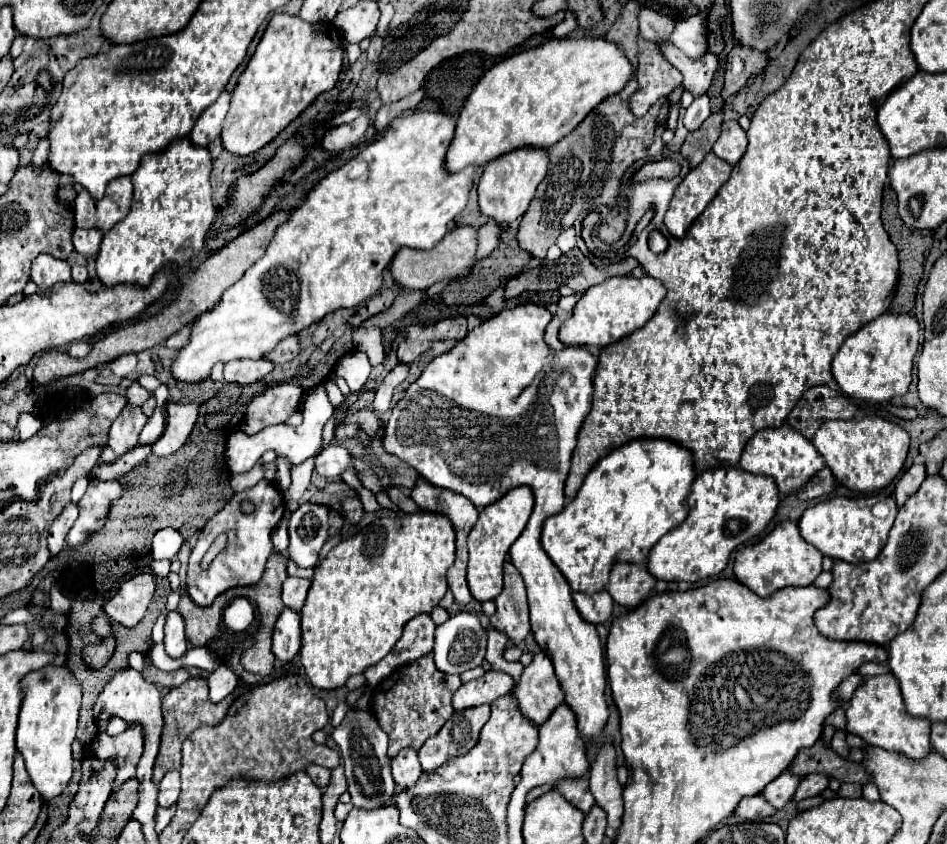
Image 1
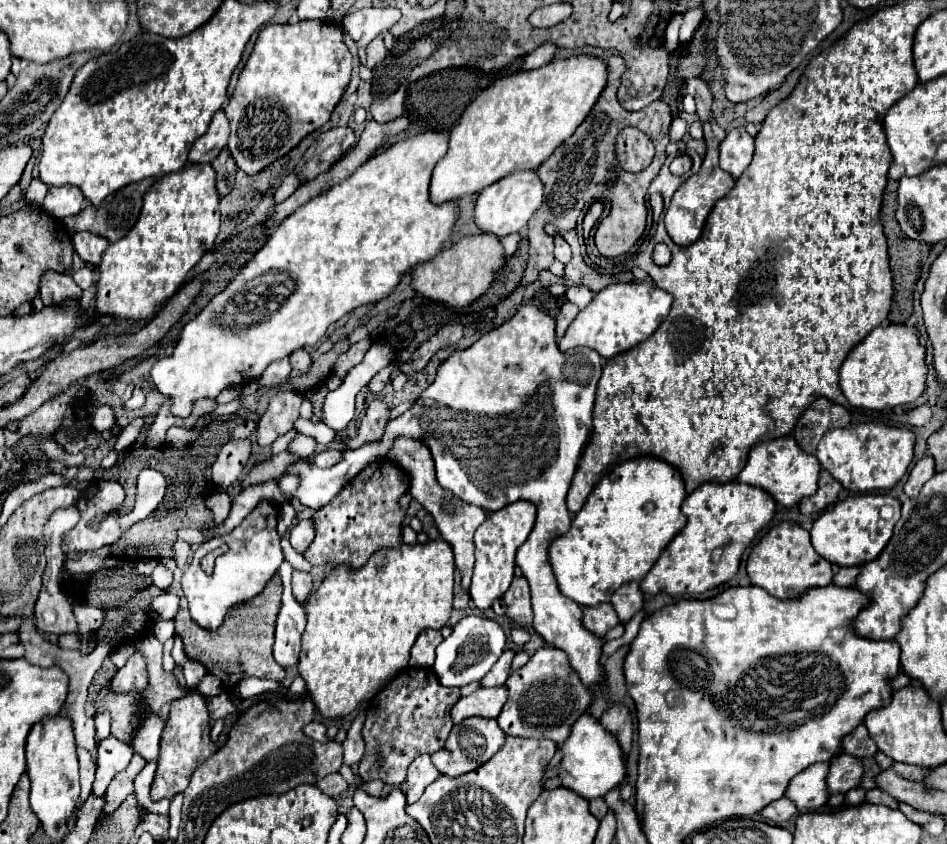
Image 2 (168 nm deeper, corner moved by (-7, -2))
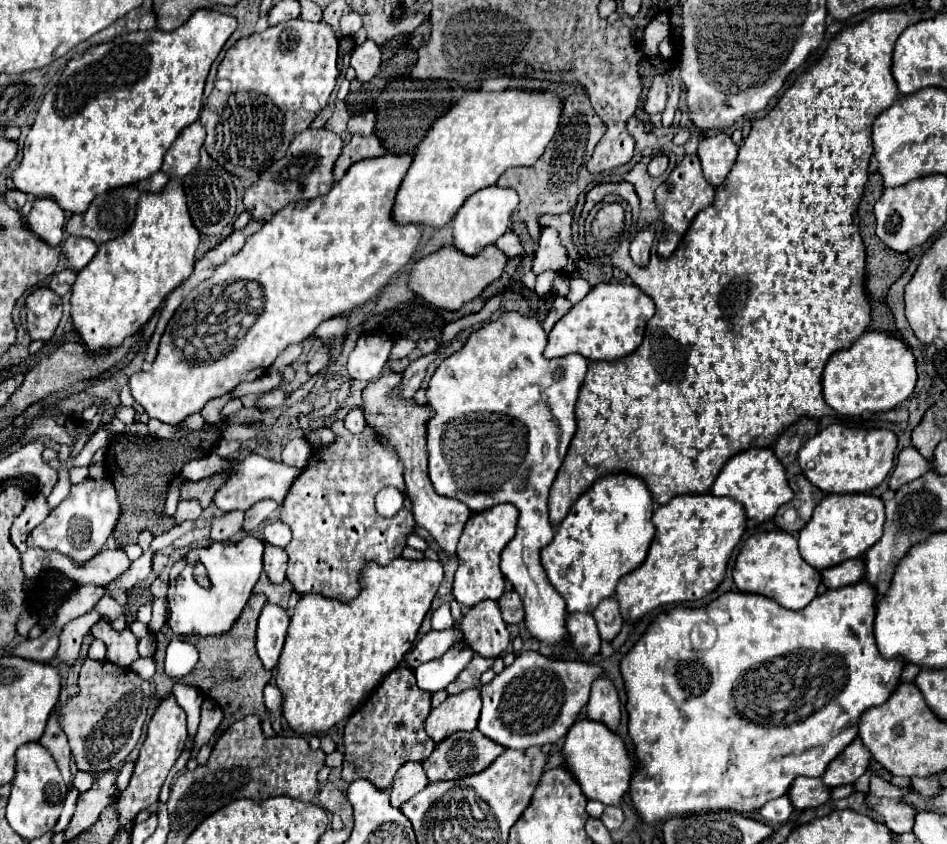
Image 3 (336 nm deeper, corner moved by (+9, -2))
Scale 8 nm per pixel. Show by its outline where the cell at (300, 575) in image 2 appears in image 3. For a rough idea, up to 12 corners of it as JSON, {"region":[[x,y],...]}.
{"region":[[266,545],[264,571],[272,583],[286,579],[288,555]]}

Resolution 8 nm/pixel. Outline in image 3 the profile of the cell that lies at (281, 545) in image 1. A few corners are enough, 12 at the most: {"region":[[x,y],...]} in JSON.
{"region":[[264,605],[256,650],[266,669],[278,665],[290,617]]}

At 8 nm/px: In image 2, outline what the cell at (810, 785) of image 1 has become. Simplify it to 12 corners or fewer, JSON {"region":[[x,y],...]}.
{"region":[[840,753],[830,763],[830,793],[856,789],[864,775],[858,757]]}

